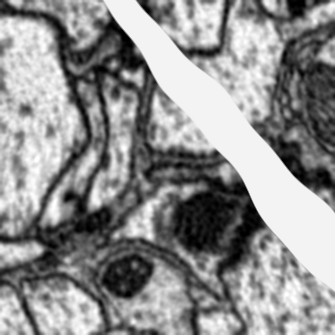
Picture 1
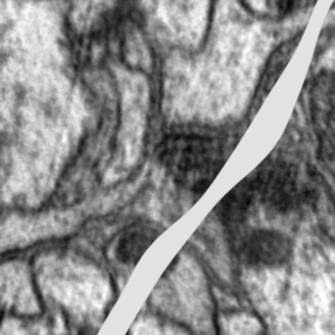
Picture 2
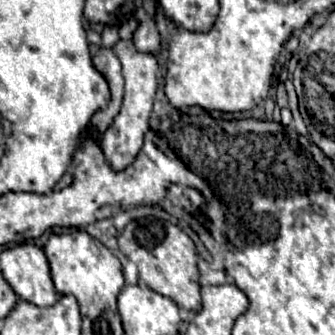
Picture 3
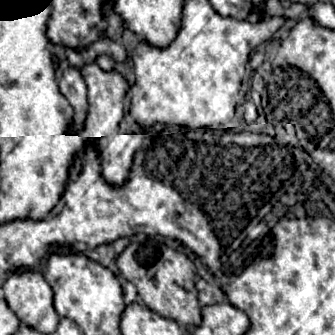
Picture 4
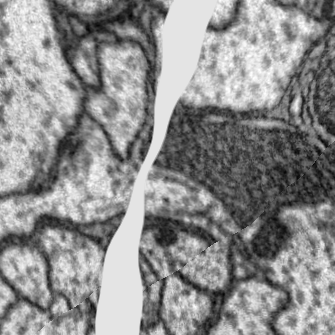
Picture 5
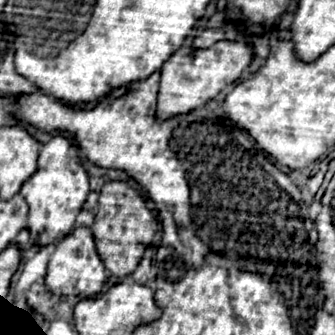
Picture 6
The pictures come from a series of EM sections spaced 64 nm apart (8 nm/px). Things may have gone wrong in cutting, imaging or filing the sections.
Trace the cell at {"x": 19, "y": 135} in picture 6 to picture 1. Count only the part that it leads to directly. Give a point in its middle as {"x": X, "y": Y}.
{"x": 1, "y": 308}

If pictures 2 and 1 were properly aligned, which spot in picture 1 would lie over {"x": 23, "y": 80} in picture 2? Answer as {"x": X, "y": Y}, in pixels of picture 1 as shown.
{"x": 28, "y": 91}

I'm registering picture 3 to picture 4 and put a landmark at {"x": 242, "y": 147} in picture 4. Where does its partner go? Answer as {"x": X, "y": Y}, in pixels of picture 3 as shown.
{"x": 249, "y": 126}

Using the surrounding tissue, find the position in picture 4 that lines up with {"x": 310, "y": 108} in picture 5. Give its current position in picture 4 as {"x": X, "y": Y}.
{"x": 268, "y": 117}

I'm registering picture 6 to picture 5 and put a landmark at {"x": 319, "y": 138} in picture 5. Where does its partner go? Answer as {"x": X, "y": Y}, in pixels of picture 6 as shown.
{"x": 314, "y": 228}

